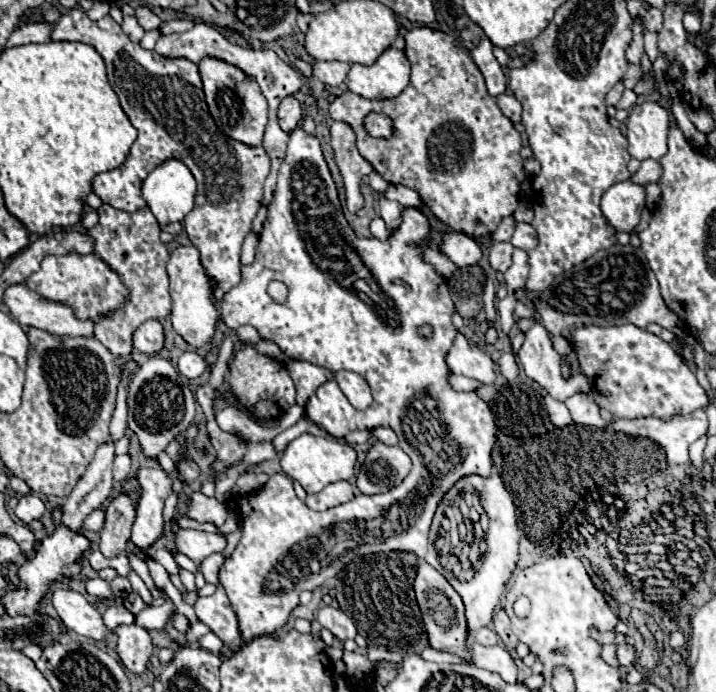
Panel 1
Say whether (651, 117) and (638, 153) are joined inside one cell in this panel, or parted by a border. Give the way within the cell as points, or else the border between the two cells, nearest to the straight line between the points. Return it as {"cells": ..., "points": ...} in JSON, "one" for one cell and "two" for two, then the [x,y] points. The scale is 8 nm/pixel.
{"cells":"one","points":[[642,151]]}

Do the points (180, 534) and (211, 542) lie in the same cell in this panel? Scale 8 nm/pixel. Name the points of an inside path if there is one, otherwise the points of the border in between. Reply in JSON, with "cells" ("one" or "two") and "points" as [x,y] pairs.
{"cells":"one","points":[[211,547]]}

